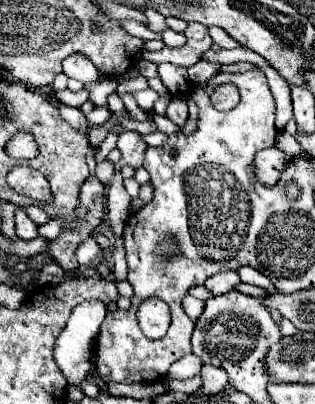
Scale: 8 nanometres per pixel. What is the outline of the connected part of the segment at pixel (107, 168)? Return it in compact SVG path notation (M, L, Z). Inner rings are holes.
M103 160L101 164L97 164L97 178L103 182L103 186L109 186L111 180L113 180L113 164L109 160Z

